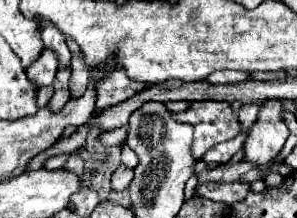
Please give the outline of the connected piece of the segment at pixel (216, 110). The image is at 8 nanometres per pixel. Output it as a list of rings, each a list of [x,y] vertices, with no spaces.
[[[194,101],[188,111],[174,113],[176,121],[188,121],[194,127],[194,143],[192,143],[192,155],[196,159],[202,159],[208,149],[212,149],[218,143],[224,143],[240,133],[240,121],[234,119],[234,111],[227,101]]]

